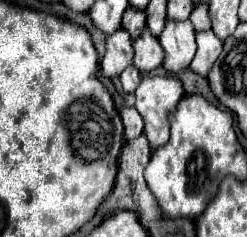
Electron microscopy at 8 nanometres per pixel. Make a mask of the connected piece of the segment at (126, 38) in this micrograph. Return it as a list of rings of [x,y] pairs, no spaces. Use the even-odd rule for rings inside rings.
[[[116,30],[112,36],[108,36],[106,42],[106,54],[100,64],[100,72],[106,78],[116,78],[122,74],[124,68],[132,64],[134,48],[132,48],[132,38],[126,30]]]

